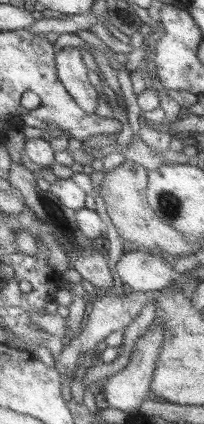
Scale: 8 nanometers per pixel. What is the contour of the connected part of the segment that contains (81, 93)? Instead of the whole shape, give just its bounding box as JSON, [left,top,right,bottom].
[57,47,100,113]

